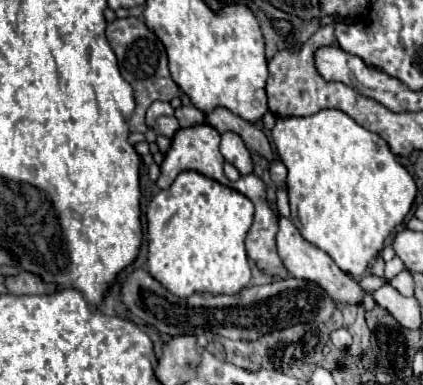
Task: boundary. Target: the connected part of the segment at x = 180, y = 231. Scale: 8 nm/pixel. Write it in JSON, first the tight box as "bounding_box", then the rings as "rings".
{"bounding_box":[147,171,253,295],"rings":[[[183,171],[169,189],[159,191],[147,209],[149,273],[173,295],[233,295],[247,287],[251,267],[245,253],[245,235],[253,225],[253,203],[197,171]]]}

